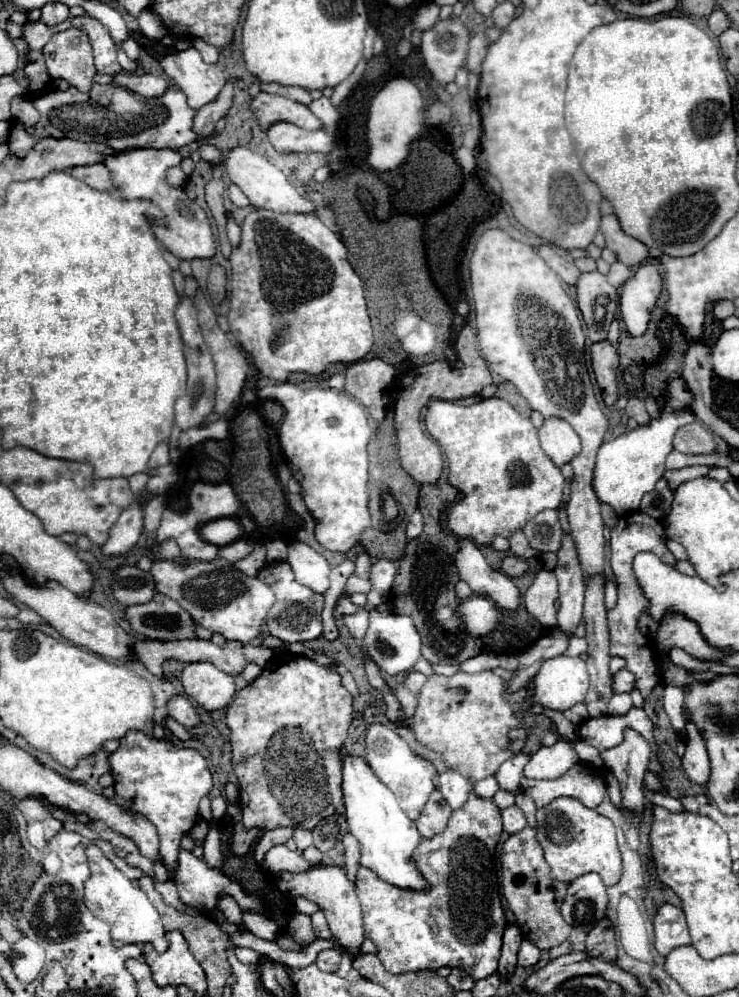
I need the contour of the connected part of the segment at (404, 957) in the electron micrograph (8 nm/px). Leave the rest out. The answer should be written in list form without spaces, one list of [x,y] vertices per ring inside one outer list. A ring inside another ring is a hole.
[[[475,793],[469,795],[469,801],[461,807],[461,809],[455,809],[449,823],[447,823],[447,829],[431,839],[421,839],[421,845],[415,849],[413,853],[413,863],[417,865],[417,869],[421,871],[421,875],[425,877],[425,881],[429,883],[429,889],[425,889],[425,893],[417,893],[413,889],[397,889],[395,885],[389,885],[387,881],[381,881],[371,869],[367,867],[359,867],[359,873],[357,873],[357,879],[355,879],[355,889],[357,889],[357,897],[361,901],[361,907],[363,907],[363,917],[365,917],[365,937],[369,937],[375,947],[377,947],[377,957],[381,959],[383,967],[389,971],[389,973],[407,973],[407,971],[421,971],[421,969],[439,969],[443,965],[447,967],[457,967],[457,969],[463,969],[465,973],[469,973],[473,979],[485,979],[489,975],[495,973],[497,969],[497,961],[499,961],[499,951],[501,951],[501,937],[503,937],[503,929],[507,925],[505,921],[505,913],[503,913],[503,907],[501,907],[501,899],[499,899],[499,889],[497,889],[497,869],[495,869],[495,847],[497,847],[497,841],[501,837],[501,811],[499,807],[493,803],[493,799],[479,799]]]

